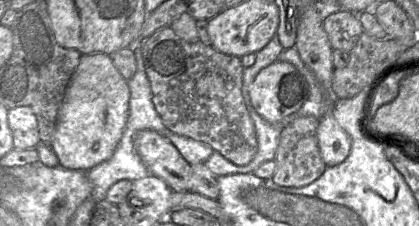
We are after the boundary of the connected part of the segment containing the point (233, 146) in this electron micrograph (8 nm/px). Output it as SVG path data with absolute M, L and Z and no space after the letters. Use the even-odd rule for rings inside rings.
M171 27L141 40L141 53L155 109L168 130L207 143L237 166L254 159L258 139L242 94L245 68L240 57L221 53L201 41L184 41Z

